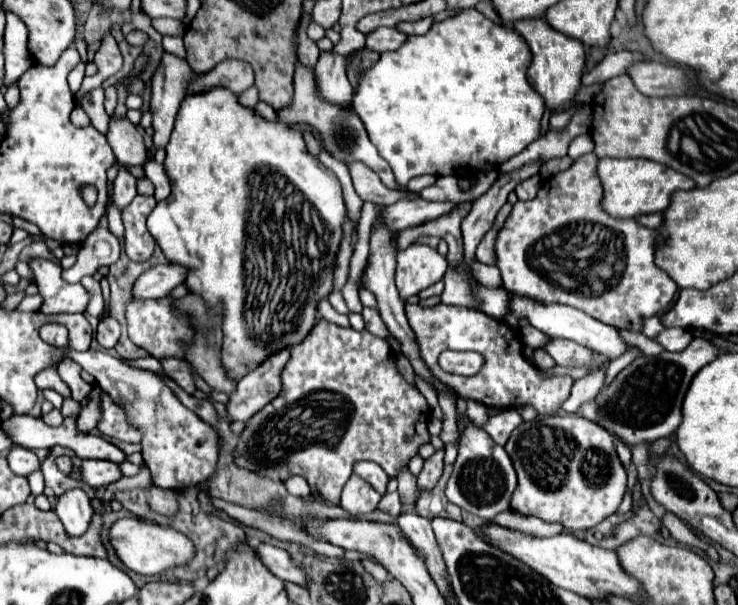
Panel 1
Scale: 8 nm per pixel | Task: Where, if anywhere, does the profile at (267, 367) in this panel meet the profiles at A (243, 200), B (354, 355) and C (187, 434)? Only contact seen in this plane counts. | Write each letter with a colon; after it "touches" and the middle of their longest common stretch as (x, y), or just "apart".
A: touches (261, 363)
B: touches (279, 389)
C: apart

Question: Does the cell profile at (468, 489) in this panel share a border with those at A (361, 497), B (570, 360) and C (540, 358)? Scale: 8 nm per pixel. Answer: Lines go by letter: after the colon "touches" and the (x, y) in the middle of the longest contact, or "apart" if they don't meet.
A: apart
B: apart
C: apart

